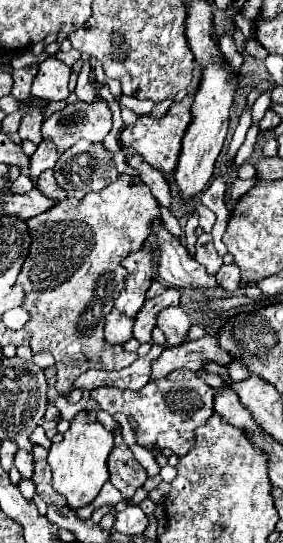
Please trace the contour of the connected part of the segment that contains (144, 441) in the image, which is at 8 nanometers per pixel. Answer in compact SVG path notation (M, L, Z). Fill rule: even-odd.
M174 371L172 375L166 375L164 379L158 379L156 383L148 383L142 391L122 391L122 389L92 389L90 395L100 403L104 411L110 415L124 413L128 417L134 417L138 423L136 439L142 447L158 445L160 449L168 447L176 455L186 455L192 445L196 443L196 429L206 425L212 417L212 399L214 389L198 377L194 371Z

